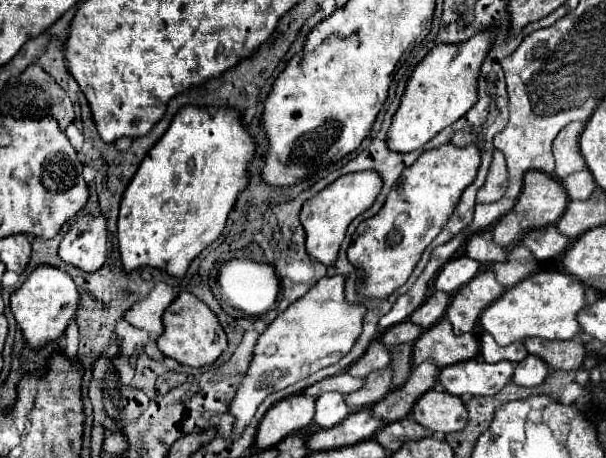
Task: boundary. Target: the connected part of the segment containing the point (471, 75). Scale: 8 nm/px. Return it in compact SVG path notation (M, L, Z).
M491 26L485 32L477 32L467 42L459 44L437 44L413 70L401 106L393 116L387 144L397 152L419 150L443 128L451 126L463 118L477 102L477 78L481 72L481 62L487 58L497 36L497 26Z

